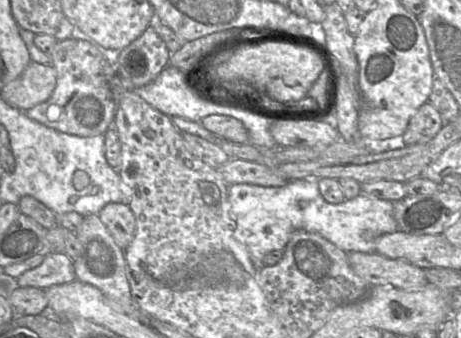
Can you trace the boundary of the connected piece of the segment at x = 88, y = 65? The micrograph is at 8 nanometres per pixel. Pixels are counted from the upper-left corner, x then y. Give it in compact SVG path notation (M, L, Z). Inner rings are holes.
M80 37L58 41L51 54L52 64L57 71L56 87L48 100L23 112L30 119L64 133L81 137L104 135L112 127L116 112L116 102L110 89L110 79L116 74L115 53L118 52L107 50Z

